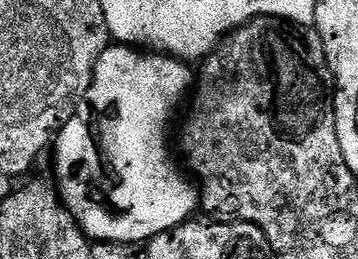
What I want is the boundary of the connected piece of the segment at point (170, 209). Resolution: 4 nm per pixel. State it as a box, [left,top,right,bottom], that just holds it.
[54,43,198,243]

